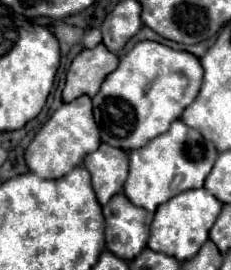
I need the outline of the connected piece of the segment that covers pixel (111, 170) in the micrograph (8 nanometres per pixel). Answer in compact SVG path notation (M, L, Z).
M101 143L101 147L85 157L85 169L91 173L97 201L105 205L113 195L123 191L129 161L123 149Z

